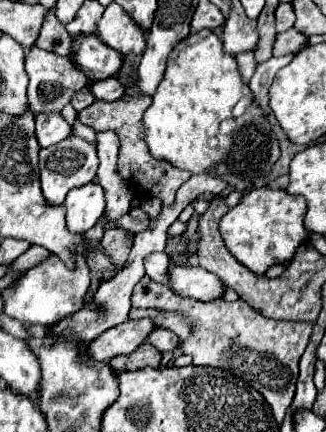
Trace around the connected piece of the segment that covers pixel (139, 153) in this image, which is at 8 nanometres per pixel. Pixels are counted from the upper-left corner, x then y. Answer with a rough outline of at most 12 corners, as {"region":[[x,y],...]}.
{"region":[[145,94],[95,100],[79,120],[119,132],[119,174],[173,204],[191,172],[155,160],[141,134]]}

